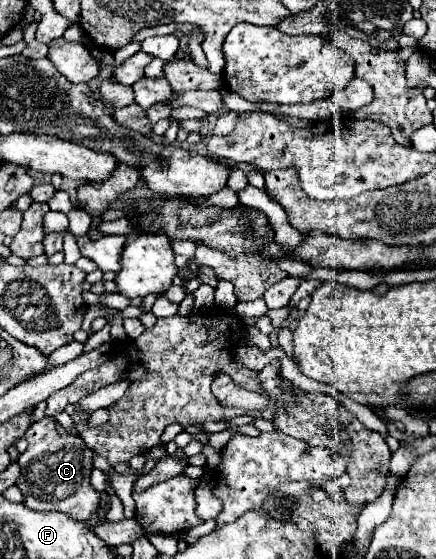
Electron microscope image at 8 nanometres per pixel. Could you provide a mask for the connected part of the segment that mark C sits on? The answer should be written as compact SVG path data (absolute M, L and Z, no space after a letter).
M47 416L27 428L25 440L29 446L17 460L21 466L17 486L25 496L23 504L39 512L57 510L73 516L75 520L89 520L99 508L99 492L89 484L89 474L93 470L93 450L85 446L81 436L65 432L55 418Z

